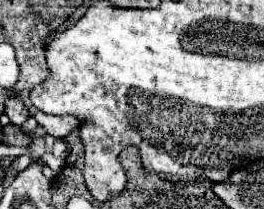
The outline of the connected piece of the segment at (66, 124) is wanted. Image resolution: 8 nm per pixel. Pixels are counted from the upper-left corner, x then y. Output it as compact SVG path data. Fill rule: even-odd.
M37 110L37 122L39 122L39 126L43 126L47 130L47 134L51 134L55 138L65 138L71 130L75 130L79 126L79 120L71 114L53 116L53 114L45 114L41 110Z

